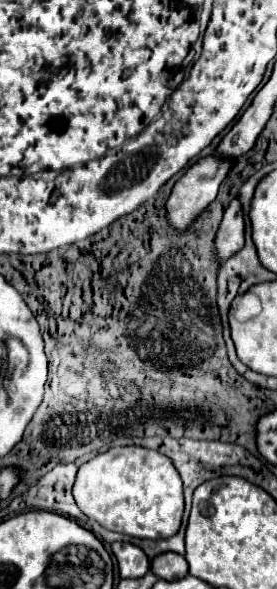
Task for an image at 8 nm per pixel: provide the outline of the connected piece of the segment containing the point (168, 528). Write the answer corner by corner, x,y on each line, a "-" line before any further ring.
113,447
77,471
73,497
79,509
109,531
139,539
167,539
179,531
183,517
183,487
173,463
145,447

